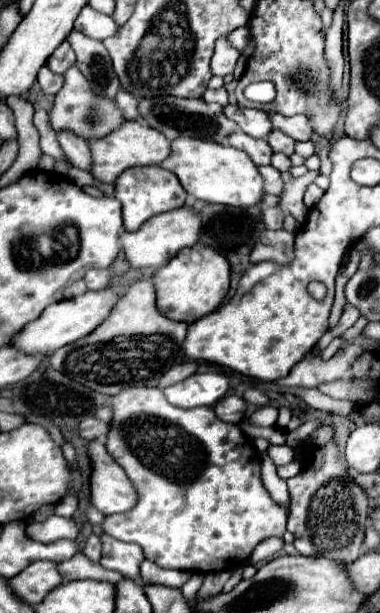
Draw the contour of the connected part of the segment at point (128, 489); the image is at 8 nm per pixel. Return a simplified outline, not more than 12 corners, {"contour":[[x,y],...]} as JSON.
{"contour":[[99,439],[89,443],[91,503],[125,513],[137,493]]}

